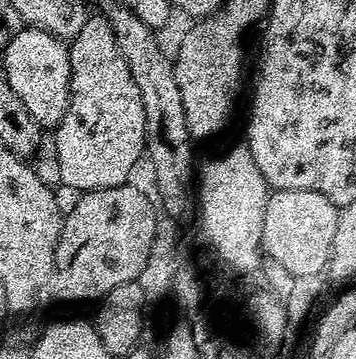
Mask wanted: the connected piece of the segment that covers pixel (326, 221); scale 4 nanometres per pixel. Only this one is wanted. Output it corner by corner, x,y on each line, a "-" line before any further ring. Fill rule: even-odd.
315,190
270,191
259,208
259,248
262,248
260,251
279,262
291,275
320,277
329,262
338,211
338,205
323,198
323,194
315,194

